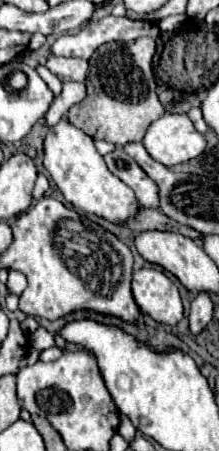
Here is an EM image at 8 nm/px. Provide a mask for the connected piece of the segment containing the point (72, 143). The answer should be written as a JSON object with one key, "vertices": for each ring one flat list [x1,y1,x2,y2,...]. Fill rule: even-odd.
{"vertices":[[61,118,59,124,49,128,43,140,43,166,51,174,63,198,71,202,73,208,77,210,97,214,109,222,119,224,135,216,137,210,141,208,139,202,135,200,133,190,109,172,103,156,97,152,93,144,93,138,85,134,81,128,73,126,67,118]]}

